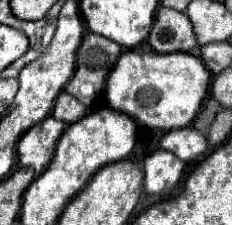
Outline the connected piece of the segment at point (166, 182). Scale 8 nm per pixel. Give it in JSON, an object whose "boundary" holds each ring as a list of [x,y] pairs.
{"boundary":[[[157,150],[151,156],[145,158],[145,194],[163,194],[171,190],[181,174],[183,174],[185,162],[181,162],[175,154],[169,154],[167,150]]]}

